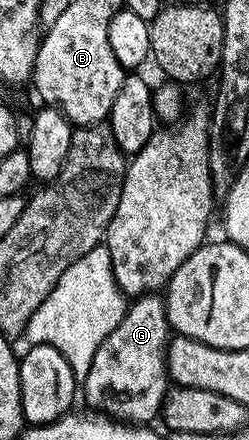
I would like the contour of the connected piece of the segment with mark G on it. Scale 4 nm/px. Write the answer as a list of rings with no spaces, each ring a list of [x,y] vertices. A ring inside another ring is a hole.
[[[157,292],[134,297],[126,305],[123,320],[119,320],[115,332],[111,332],[111,336],[107,336],[103,344],[99,344],[95,360],[91,360],[91,372],[87,372],[83,379],[83,398],[85,394],[85,402],[89,405],[86,407],[126,424],[156,423],[161,406],[165,403],[165,396],[171,389],[169,368],[165,365],[170,337],[171,327],[167,320],[164,297]]]

